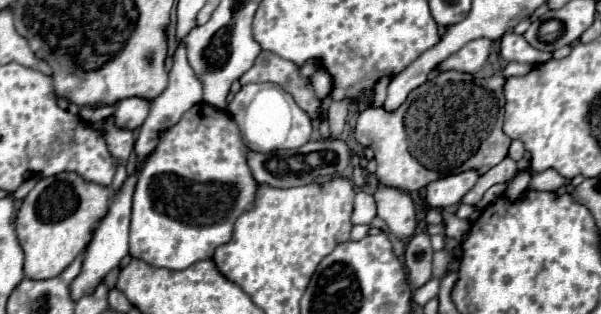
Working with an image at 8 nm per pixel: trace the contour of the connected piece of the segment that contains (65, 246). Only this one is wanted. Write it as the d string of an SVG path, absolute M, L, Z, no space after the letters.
M74 172L42 178L16 214L16 234L24 250L24 276L34 280L58 276L92 240L92 230L108 210L108 188L90 184Z

